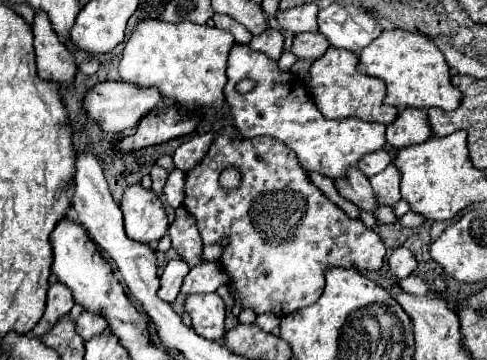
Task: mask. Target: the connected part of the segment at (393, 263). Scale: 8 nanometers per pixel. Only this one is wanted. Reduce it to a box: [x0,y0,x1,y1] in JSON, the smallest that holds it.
[388,248,418,280]

